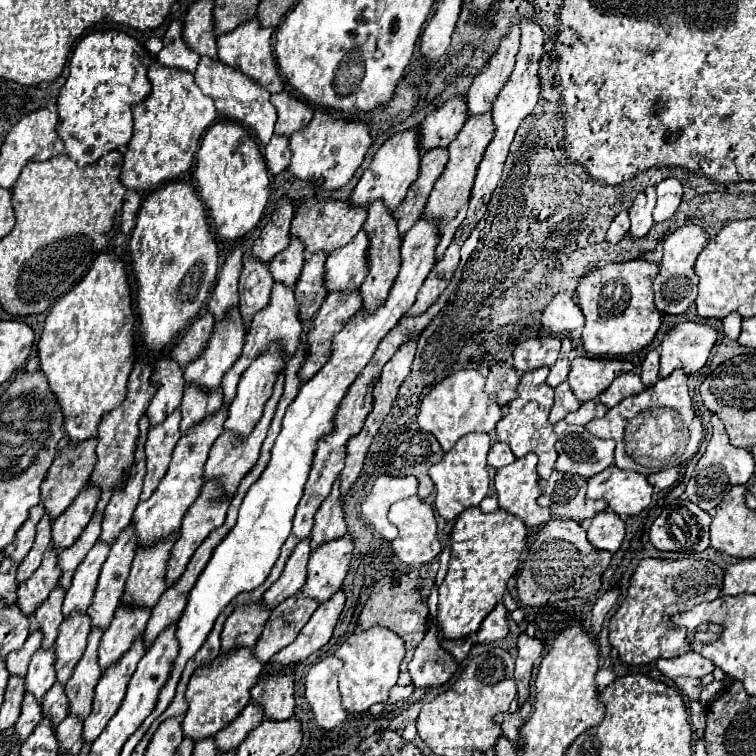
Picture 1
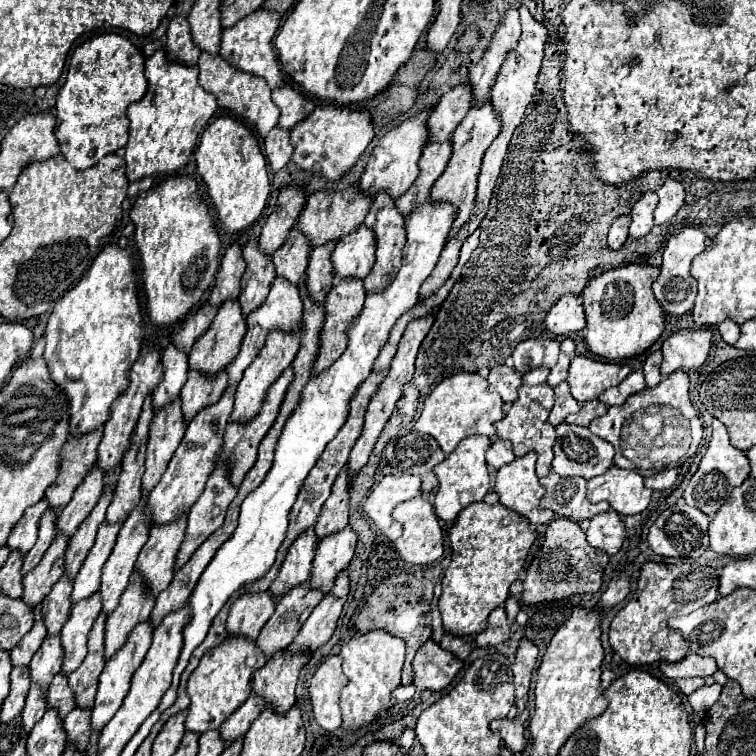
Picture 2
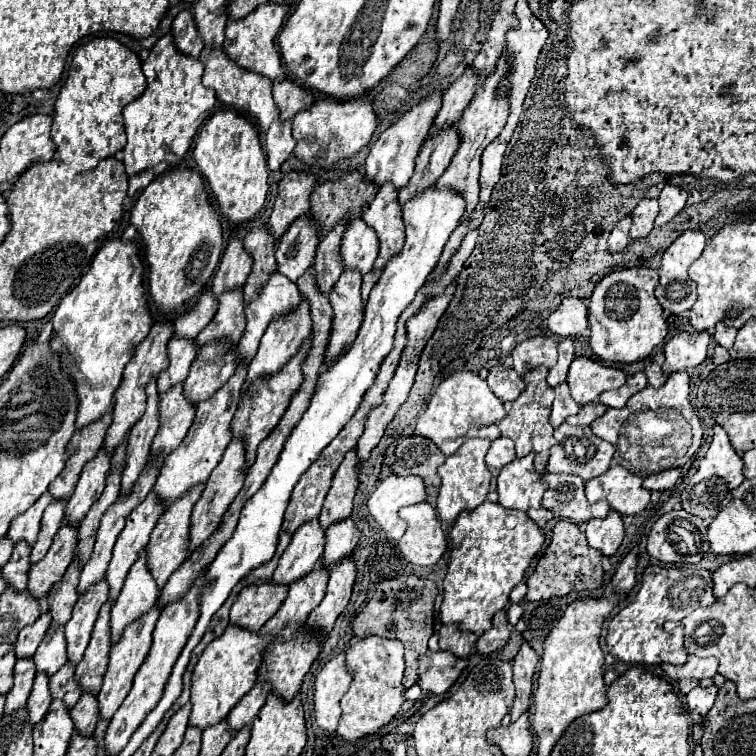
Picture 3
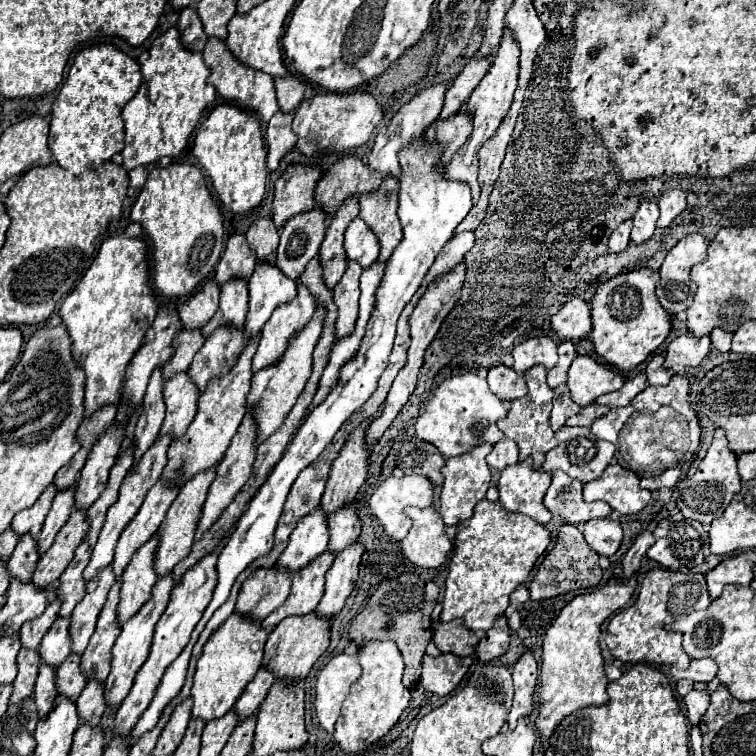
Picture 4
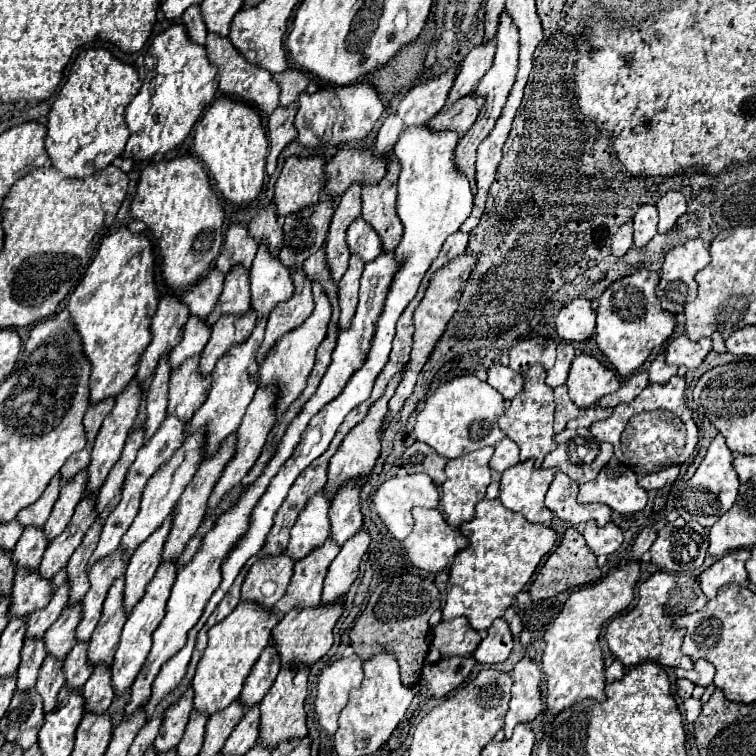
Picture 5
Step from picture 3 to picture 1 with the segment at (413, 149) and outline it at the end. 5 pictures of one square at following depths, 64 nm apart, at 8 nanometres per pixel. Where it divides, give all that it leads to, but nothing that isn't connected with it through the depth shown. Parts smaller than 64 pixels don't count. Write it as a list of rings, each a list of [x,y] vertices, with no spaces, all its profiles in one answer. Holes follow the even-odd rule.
[[[412,126],[404,132],[398,132],[394,136],[390,136],[374,154],[372,164],[364,170],[360,182],[356,184],[350,202],[358,204],[358,206],[368,206],[374,200],[384,200],[384,204],[394,212],[398,208],[398,204],[404,200],[406,190],[410,188],[410,184],[416,180],[418,176],[418,168],[420,168],[420,138],[418,138],[420,128]]]

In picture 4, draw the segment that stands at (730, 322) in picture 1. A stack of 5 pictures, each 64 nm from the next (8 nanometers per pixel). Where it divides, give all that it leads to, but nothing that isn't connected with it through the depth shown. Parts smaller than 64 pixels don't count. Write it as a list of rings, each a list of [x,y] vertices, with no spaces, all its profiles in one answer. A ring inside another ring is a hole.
[[[714,328],[712,334],[710,334],[710,338],[712,338],[712,346],[714,346],[716,350],[720,350],[720,352],[730,352],[730,340],[732,340],[732,334],[730,334],[730,332],[726,332],[726,330],[722,330],[722,328]]]

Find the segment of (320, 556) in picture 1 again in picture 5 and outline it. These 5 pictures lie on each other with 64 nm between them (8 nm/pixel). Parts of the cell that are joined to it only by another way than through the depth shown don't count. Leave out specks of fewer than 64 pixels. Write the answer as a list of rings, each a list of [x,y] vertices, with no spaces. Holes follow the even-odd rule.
[[[370,474],[362,478],[346,480],[336,492],[330,506],[330,522],[332,522],[332,540],[344,544],[350,536],[354,536],[362,528],[362,512],[360,512],[360,488],[370,480]]]

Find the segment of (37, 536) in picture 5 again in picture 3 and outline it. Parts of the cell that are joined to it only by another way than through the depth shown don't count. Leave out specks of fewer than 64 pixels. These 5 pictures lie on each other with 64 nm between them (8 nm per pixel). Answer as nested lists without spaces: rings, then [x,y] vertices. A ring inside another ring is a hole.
[[[16,544],[14,552],[12,552],[12,558],[8,560],[8,564],[2,568],[2,576],[4,580],[8,582],[8,586],[16,588],[16,590],[26,590],[26,584],[28,584],[28,572],[30,572],[30,544]]]

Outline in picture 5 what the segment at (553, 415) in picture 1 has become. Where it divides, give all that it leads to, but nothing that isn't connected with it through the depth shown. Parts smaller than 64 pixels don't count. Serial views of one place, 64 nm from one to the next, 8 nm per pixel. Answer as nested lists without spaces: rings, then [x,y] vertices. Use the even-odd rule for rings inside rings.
[[[560,386],[554,390],[556,398],[556,418],[554,418],[554,432],[562,432],[568,424],[568,420],[574,420],[580,414],[580,408],[570,400],[566,386]]]

